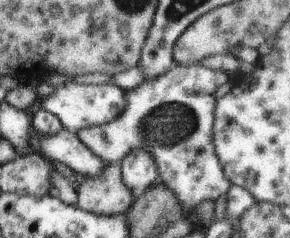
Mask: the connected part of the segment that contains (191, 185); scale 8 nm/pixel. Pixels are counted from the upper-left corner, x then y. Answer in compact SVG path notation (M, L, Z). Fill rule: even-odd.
M172 63L172 68L158 76L143 80L134 90L128 90L126 108L120 118L114 118L108 124L90 126L77 132L80 142L96 154L102 162L107 164L120 164L126 154L132 150L146 150L158 168L160 181L168 190L172 190L184 211L194 211L200 202L216 202L222 194L229 191L231 182L226 178L220 160L214 148L214 121L215 108L217 107L216 89L228 82L228 72L207 68L199 65Z

